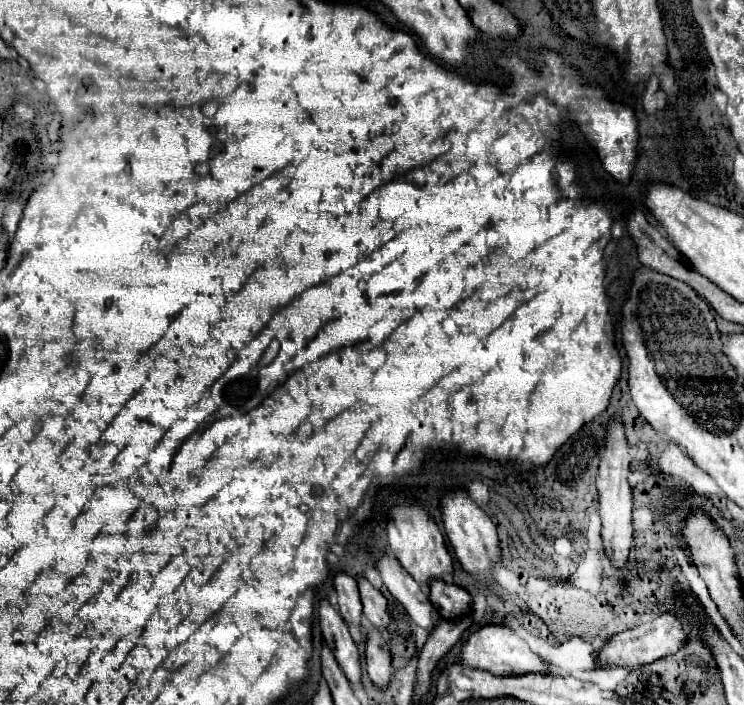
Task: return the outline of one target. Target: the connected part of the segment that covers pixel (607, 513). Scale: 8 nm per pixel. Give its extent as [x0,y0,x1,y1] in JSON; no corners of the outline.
[598,420,632,570]

